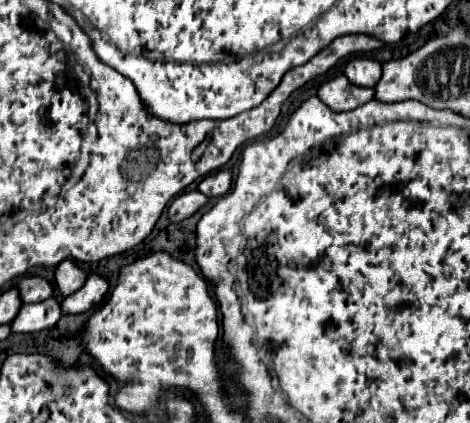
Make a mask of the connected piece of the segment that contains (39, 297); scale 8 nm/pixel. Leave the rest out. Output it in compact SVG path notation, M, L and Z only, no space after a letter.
M26 276L18 282L18 290L24 302L42 302L54 294L54 286L40 276Z

